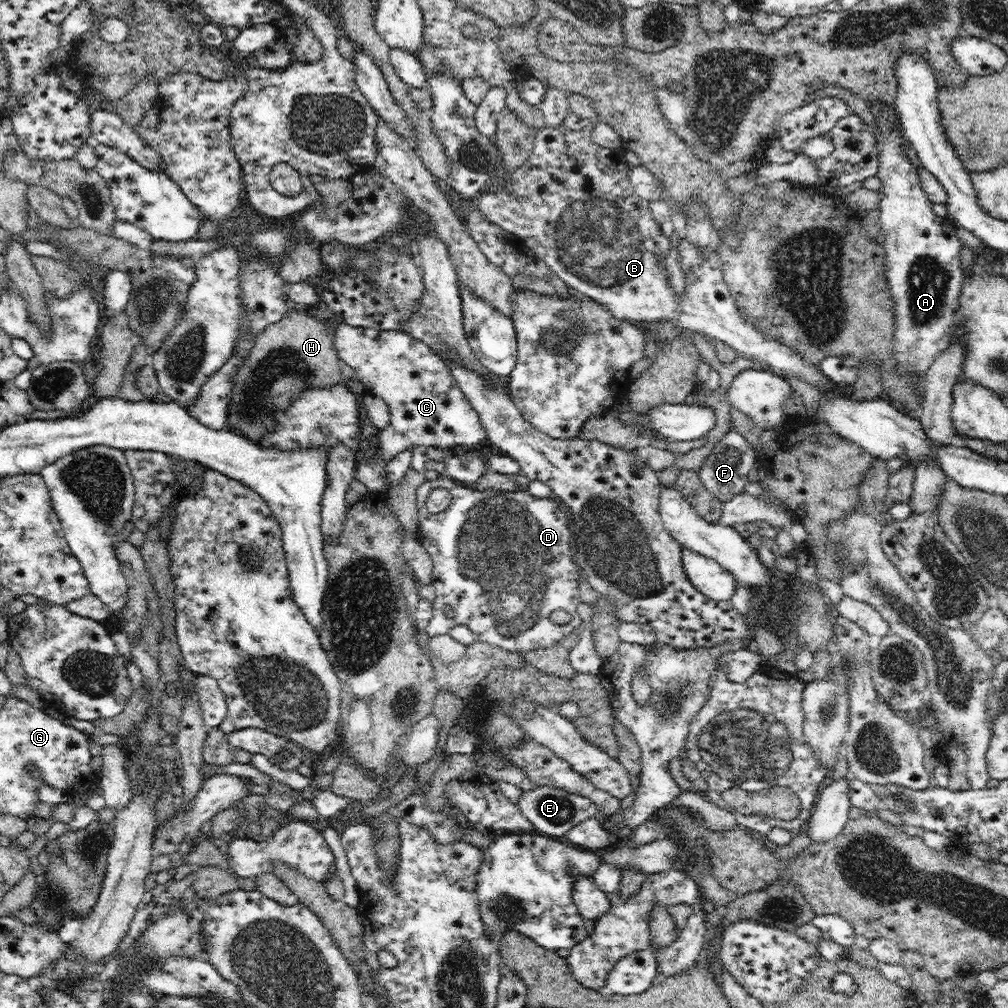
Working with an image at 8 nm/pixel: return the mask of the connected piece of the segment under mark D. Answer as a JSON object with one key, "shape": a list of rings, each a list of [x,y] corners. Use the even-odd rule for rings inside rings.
{"shape":[[[450,476],[426,479],[416,492],[420,517],[418,540],[433,562],[432,587],[435,589],[431,602],[433,613],[425,628],[429,638],[449,634],[458,624],[464,624],[472,631],[475,640],[487,642],[508,652],[518,652],[523,657],[530,650],[552,648],[566,635],[578,632],[585,626],[576,606],[580,603],[579,581],[583,579],[573,560],[570,547],[570,521],[554,496],[534,497],[528,489],[499,492],[495,489],[474,489],[459,485]],[[435,488],[445,488],[452,495],[451,503],[444,512],[432,514],[427,509],[426,499]],[[564,609],[572,617],[567,624],[555,624],[550,613]]]}

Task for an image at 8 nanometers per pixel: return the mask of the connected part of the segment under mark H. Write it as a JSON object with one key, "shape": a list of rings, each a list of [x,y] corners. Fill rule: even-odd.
{"shape":[[[292,306],[279,322],[270,324],[257,335],[243,366],[236,372],[232,386],[232,398],[228,406],[228,422],[232,429],[240,431],[244,437],[252,441],[260,442],[264,434],[274,432],[275,410],[287,409],[299,392],[305,388],[324,388],[343,382],[340,358],[334,347],[335,338],[328,332],[321,317],[313,314],[308,307]]]}

